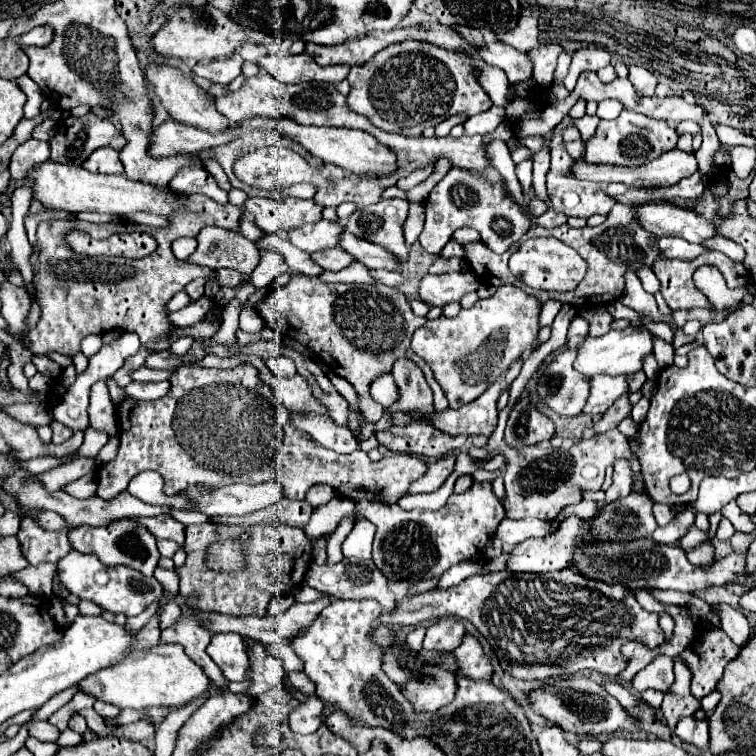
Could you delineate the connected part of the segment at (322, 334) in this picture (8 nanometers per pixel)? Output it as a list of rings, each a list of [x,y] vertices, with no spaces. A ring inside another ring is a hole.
[[[294,276],[286,286],[272,290],[260,302],[252,304],[252,308],[264,318],[268,328],[282,335],[294,328],[302,344],[312,348],[332,368],[342,370],[342,378],[360,394],[360,410],[366,420],[376,422],[382,416],[382,406],[368,394],[370,382],[378,374],[390,372],[398,358],[410,358],[424,370],[438,412],[450,408],[448,398],[440,384],[436,384],[428,364],[410,350],[410,338],[416,328],[426,324],[426,318],[412,312],[398,288],[384,284],[322,284],[312,276]]]

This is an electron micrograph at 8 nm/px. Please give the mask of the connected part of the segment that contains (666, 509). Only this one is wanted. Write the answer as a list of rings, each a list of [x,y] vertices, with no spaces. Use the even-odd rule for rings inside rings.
[[[654,503],[653,514],[658,526],[665,526],[674,519],[676,510],[673,506]]]

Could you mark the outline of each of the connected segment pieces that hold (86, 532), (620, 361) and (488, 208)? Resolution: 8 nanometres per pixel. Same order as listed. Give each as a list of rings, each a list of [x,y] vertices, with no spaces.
[[[120,518],[110,522],[108,526],[86,526],[82,524],[80,528],[70,528],[66,530],[70,544],[86,554],[96,554],[104,564],[108,566],[116,566],[116,564],[128,564],[130,568],[142,572],[144,576],[152,576],[158,560],[160,560],[160,552],[156,548],[156,538],[152,538],[152,532],[148,532],[148,528],[144,528],[138,520],[134,518]]]
[[[624,328],[624,330],[610,330],[600,338],[584,338],[584,344],[578,348],[578,358],[574,368],[586,376],[608,374],[608,376],[628,376],[642,370],[644,358],[654,352],[654,334],[646,328]]]
[[[490,166],[490,170],[484,172],[484,176],[478,176],[468,170],[452,168],[444,180],[430,192],[430,198],[426,200],[426,226],[420,234],[420,244],[426,252],[438,254],[446,242],[452,238],[452,232],[470,226],[480,232],[482,242],[496,254],[506,252],[514,242],[512,238],[520,238],[531,227],[529,218],[520,210],[520,206],[510,198],[506,192],[502,176]]]

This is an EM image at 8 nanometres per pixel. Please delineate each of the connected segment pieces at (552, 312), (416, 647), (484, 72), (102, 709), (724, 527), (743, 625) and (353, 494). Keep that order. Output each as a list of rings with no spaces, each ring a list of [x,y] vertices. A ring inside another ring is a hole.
[[[546,300],[544,304],[542,304],[542,314],[540,314],[540,326],[548,326],[548,324],[552,324],[554,322],[554,318],[556,318],[556,314],[560,312],[560,302],[558,300]]]
[[[414,628],[408,636],[406,636],[406,642],[408,642],[408,646],[414,650],[414,652],[420,652],[422,650],[422,640],[424,640],[424,636],[426,633],[426,629],[422,628]]]
[[[480,66],[478,70],[478,82],[482,84],[482,88],[486,90],[486,94],[492,98],[492,102],[496,106],[508,106],[508,90],[510,90],[510,82],[506,78],[506,74],[500,68],[494,66]]]
[[[96,700],[94,703],[94,709],[95,711],[100,715],[100,716],[117,716],[121,709],[118,708],[117,706],[105,703],[100,700]]]
[[[723,517],[716,531],[716,537],[720,540],[729,540],[734,533],[735,529],[731,522]]]
[[[718,604],[718,606],[712,610],[712,614],[718,616],[718,620],[720,620],[720,624],[722,624],[722,630],[730,636],[730,640],[732,640],[734,644],[742,646],[742,644],[748,642],[752,626],[750,626],[748,618],[746,618],[742,612],[734,610],[734,608],[728,606],[728,604]]]
[[[238,364],[232,370],[216,370],[216,368],[198,368],[198,366],[180,366],[170,376],[170,390],[164,398],[142,402],[126,394],[116,380],[106,380],[110,400],[114,406],[128,414],[126,418],[118,418],[120,422],[120,446],[118,454],[112,462],[108,462],[100,474],[98,496],[110,500],[126,490],[128,482],[144,470],[156,470],[164,478],[164,494],[174,496],[190,484],[204,484],[210,488],[226,486],[226,484],[264,484],[278,482],[282,486],[282,494],[288,498],[304,498],[306,492],[316,484],[326,484],[336,490],[336,494],[350,498],[352,502],[370,500],[370,502],[398,502],[408,494],[412,482],[420,480],[428,470],[428,464],[412,454],[396,454],[382,458],[380,462],[372,462],[366,452],[356,450],[352,454],[338,454],[322,444],[316,444],[310,436],[304,436],[298,428],[292,428],[290,410],[278,402],[268,388],[258,378],[258,372],[252,364]]]

